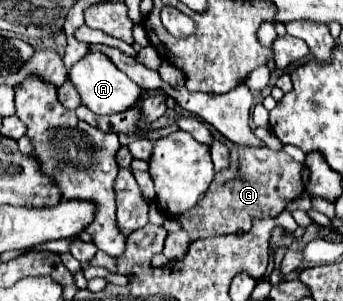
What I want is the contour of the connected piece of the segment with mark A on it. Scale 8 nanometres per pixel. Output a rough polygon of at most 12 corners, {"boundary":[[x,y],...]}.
{"boundary":[[98,50],[68,80],[94,114],[114,114],[144,94]]}

